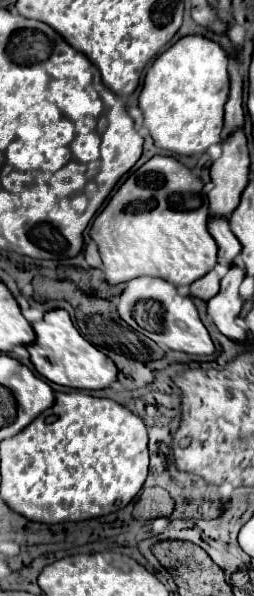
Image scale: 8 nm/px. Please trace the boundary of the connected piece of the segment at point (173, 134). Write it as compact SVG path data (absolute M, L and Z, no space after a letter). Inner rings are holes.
M203 36L179 38L157 56L145 74L139 94L143 126L149 130L157 148L189 156L221 142L223 106L229 96L227 60L227 52Z

